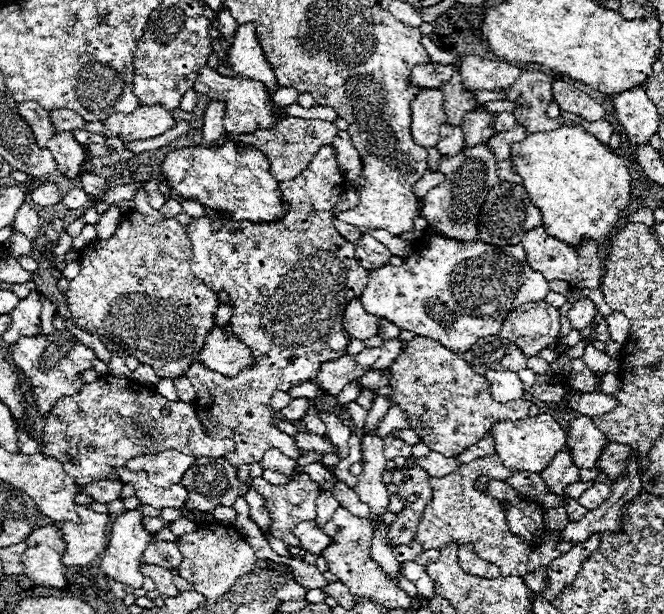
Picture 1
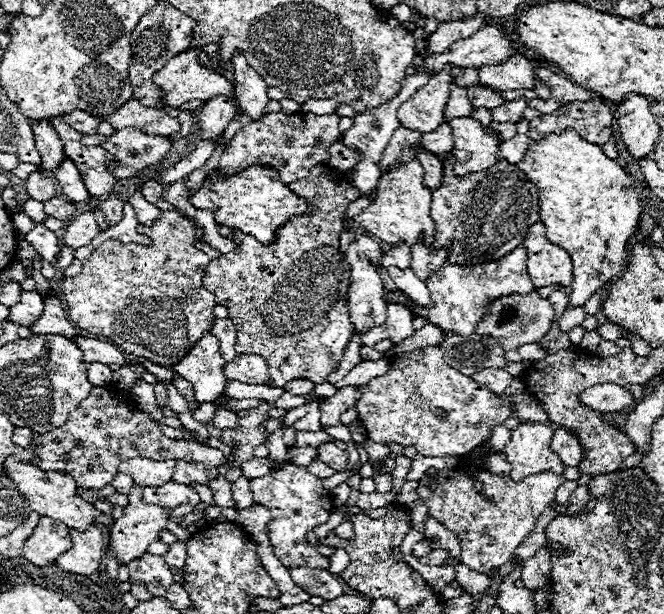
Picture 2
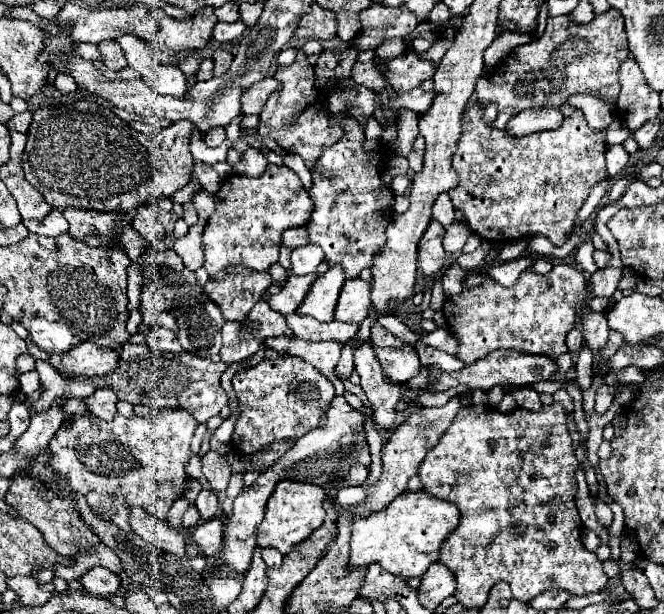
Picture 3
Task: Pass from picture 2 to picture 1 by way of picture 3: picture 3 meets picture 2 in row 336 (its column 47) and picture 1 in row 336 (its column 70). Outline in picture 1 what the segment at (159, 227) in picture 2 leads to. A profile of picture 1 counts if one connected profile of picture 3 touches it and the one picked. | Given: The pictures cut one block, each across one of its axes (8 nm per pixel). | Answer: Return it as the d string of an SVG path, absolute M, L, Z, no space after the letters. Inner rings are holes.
M128 210L110 238L96 238L82 248L80 274L66 294L72 320L82 330L118 344L122 354L152 366L160 378L184 376L198 360L218 308L218 294L192 274L190 262L192 244L186 226L176 218L150 226L140 212Z

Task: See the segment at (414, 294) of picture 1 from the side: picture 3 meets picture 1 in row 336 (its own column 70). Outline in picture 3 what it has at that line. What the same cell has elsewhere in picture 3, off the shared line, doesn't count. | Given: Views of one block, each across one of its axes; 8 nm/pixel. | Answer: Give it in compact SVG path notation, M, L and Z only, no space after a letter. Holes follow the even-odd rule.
M162 408L152 412L150 416L114 416L114 420L110 422L94 420L94 416L76 416L70 428L60 428L50 440L48 446L54 454L50 466L62 472L76 492L86 496L90 508L94 508L98 514L106 516L106 520L118 524L118 528L128 532L128 514L132 506L140 506L152 516L166 520L172 502L182 496L186 482L184 466L190 458L190 440L194 436L194 424L198 426L198 422L194 422L194 416L182 408Z

